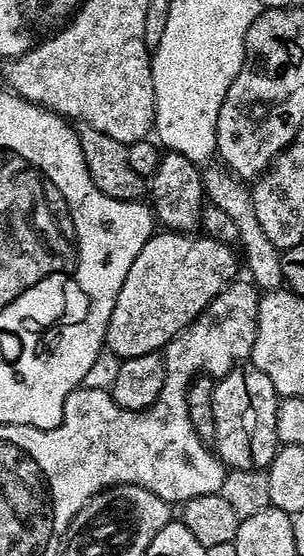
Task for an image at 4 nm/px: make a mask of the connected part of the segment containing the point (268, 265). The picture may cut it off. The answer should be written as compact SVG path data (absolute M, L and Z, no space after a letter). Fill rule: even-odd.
M210 162L208 165L202 166L200 170L204 198L212 206L223 209L223 213L227 213L227 217L231 217L231 221L235 221L239 247L243 252L243 263L244 266L245 263L249 266L250 276L248 275L248 278L262 292L278 290L283 283L281 278L281 251L263 233L263 227L259 225L257 210L253 205L252 190L220 162ZM243 250L245 250L245 255Z

